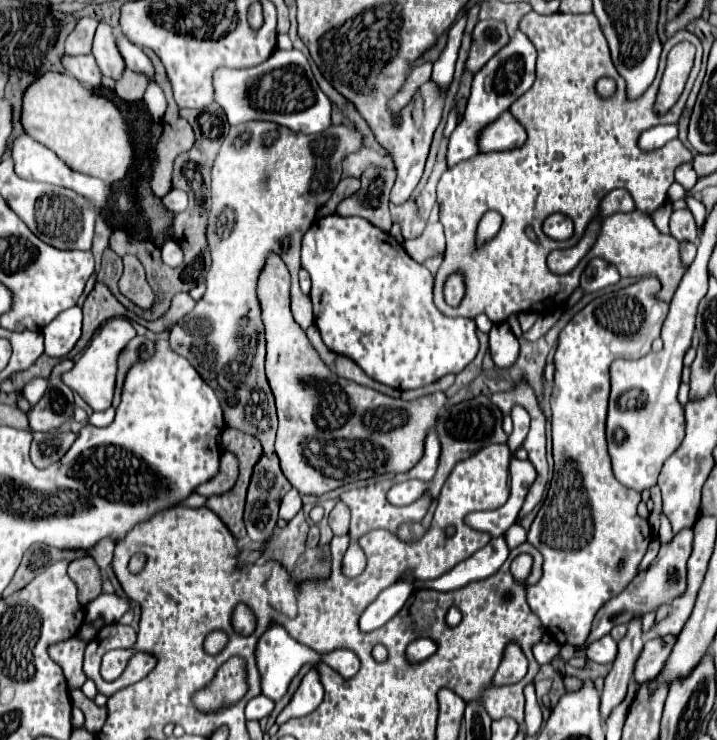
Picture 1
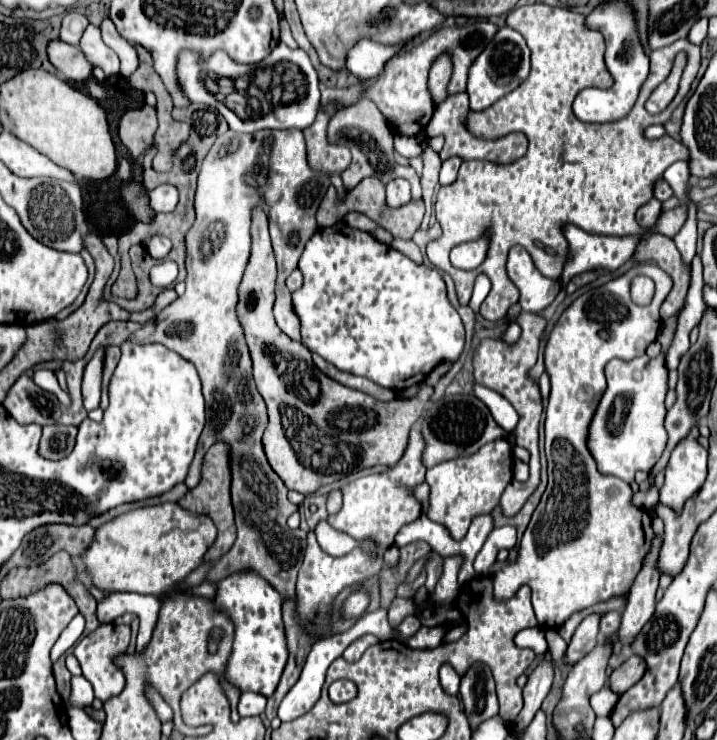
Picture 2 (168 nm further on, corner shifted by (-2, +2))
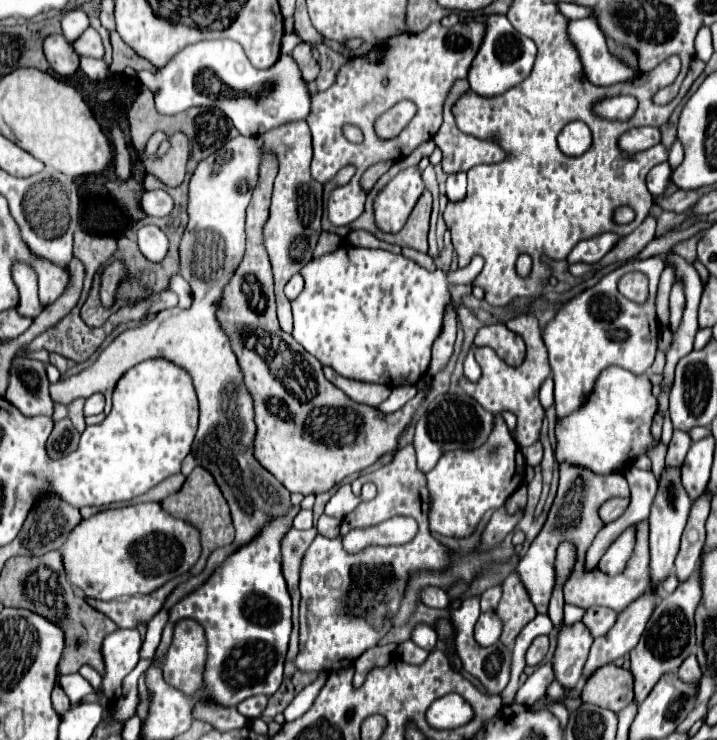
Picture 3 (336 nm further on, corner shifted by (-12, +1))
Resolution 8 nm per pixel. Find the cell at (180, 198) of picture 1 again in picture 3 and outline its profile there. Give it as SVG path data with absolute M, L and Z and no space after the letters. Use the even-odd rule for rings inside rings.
M152 190L152 192L144 192L140 198L140 208L146 216L168 216L174 208L172 198L166 194L166 190Z

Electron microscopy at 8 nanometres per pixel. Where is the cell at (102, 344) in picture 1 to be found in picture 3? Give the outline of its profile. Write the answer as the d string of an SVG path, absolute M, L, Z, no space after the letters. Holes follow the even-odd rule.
M100 392L92 394L90 398L86 398L84 404L84 416L92 416L92 414L100 414L104 410L104 396Z

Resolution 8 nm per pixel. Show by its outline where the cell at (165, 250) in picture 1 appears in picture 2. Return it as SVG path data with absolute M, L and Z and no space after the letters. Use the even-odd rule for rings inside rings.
M154 235L144 247L146 247L146 251L150 255L154 255L154 259L164 259L170 253L170 249L172 249L172 241L168 237Z

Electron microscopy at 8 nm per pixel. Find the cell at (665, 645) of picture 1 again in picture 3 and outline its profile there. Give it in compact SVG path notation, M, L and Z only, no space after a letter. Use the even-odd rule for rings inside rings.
M604 664L594 670L580 692L582 702L590 702L612 712L620 712L620 708L628 706L634 698L632 692L632 676L628 670L618 668L614 664Z

